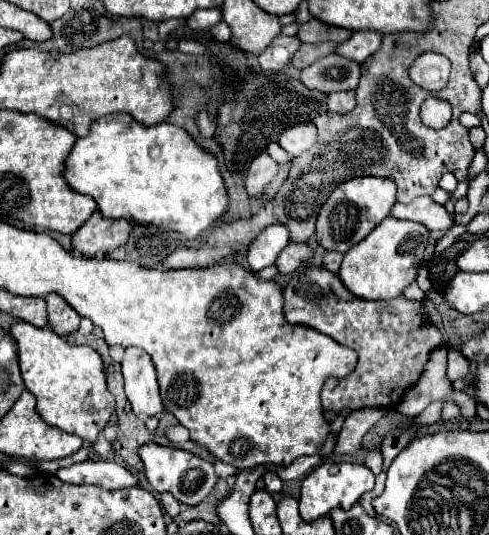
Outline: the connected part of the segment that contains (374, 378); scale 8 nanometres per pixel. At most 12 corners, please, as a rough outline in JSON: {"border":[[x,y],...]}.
{"border":[[318,266],[284,316],[356,350],[328,412],[394,408],[444,336],[424,302],[354,296]]}

